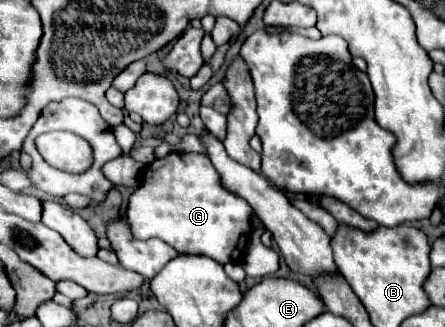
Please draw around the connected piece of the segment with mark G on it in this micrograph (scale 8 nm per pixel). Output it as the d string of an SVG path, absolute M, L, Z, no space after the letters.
M173 152L151 163L141 187L131 193L125 215L133 237L157 237L179 253L207 255L221 265L237 263L243 257L251 233L251 207L225 189L209 157L197 153Z

